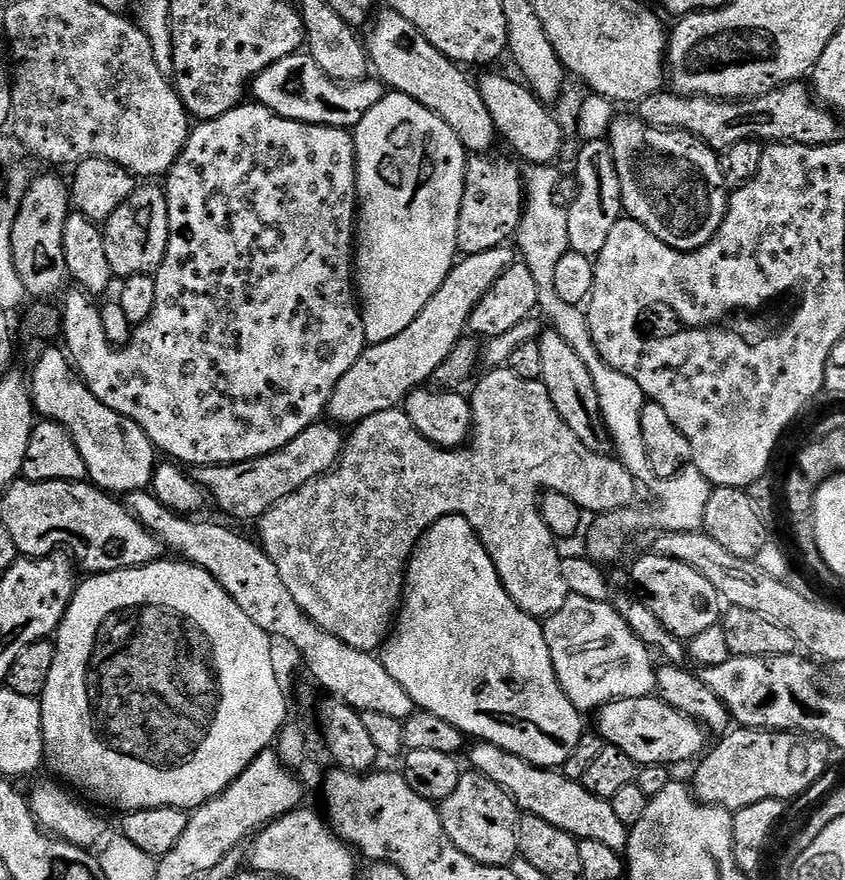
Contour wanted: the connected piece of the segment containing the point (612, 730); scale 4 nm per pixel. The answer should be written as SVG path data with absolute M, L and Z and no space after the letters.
M655 695L612 700L602 705L595 716L595 731L605 745L630 754L637 766L684 764L692 759L695 761L705 751L704 743L710 739L709 733L697 720L674 710L674 706L666 706L666 702Z

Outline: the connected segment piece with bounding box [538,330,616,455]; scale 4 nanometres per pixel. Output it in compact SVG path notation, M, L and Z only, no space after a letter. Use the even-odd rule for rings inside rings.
M548 330L541 333L538 346L542 359L540 381L546 386L550 400L554 404L554 408L558 410L558 414L562 416L562 420L590 450L594 450L595 453L611 455L612 448L616 444L611 433L606 431L598 402L597 388L594 386L589 368L584 362L584 356L581 353L578 354L562 335L548 332Z

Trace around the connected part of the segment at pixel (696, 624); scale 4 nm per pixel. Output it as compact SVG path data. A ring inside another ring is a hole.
M648 554L633 566L632 580L644 595L643 603L647 611L652 612L654 618L658 618L658 622L662 622L662 626L666 626L666 630L679 640L690 642L702 634L702 630L710 630L710 626L721 623L722 601L719 593L686 562L676 561L674 557Z

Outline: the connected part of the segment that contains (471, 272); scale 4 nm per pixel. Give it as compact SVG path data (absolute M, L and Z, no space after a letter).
M501 246L486 250L482 254L464 256L453 264L446 282L426 302L422 314L394 338L386 342L368 344L364 353L342 374L338 386L334 386L332 398L328 401L327 415L333 416L340 426L355 426L370 418L370 414L400 408L404 399L415 388L427 385L434 370L446 362L446 354L454 350L461 336L465 335L470 314L478 306L481 298L494 286L494 282L514 263L513 249Z

